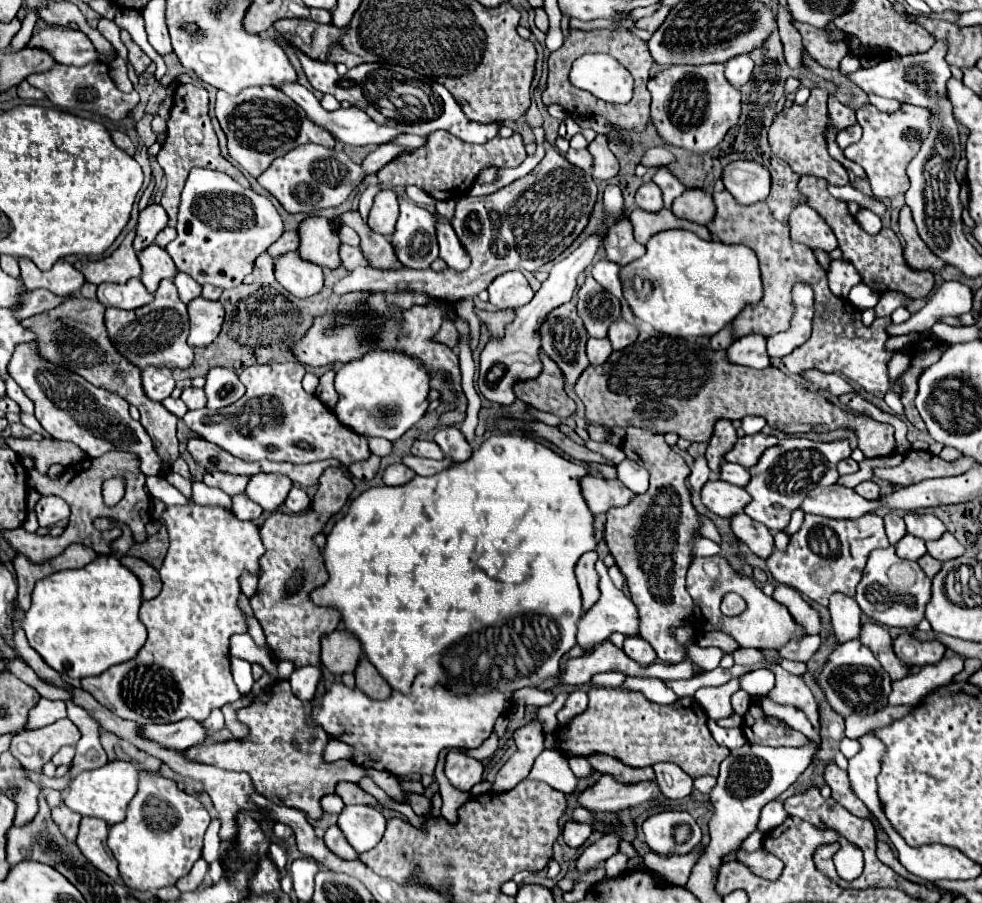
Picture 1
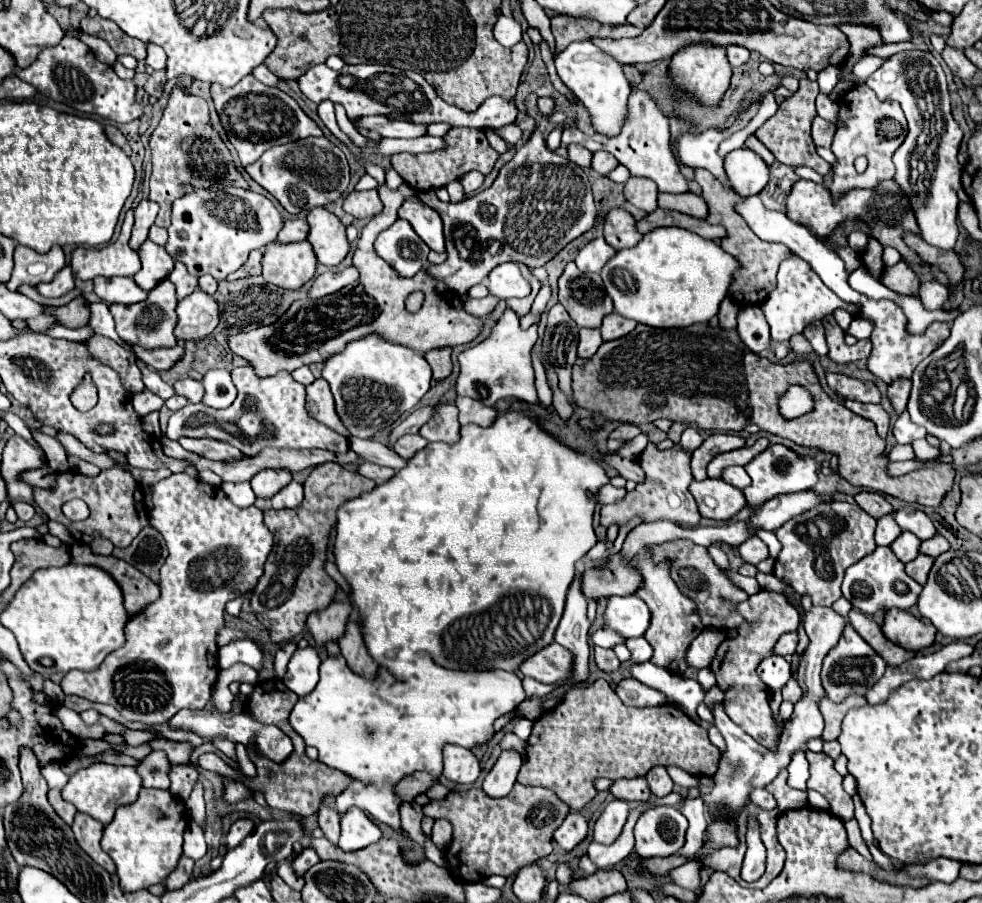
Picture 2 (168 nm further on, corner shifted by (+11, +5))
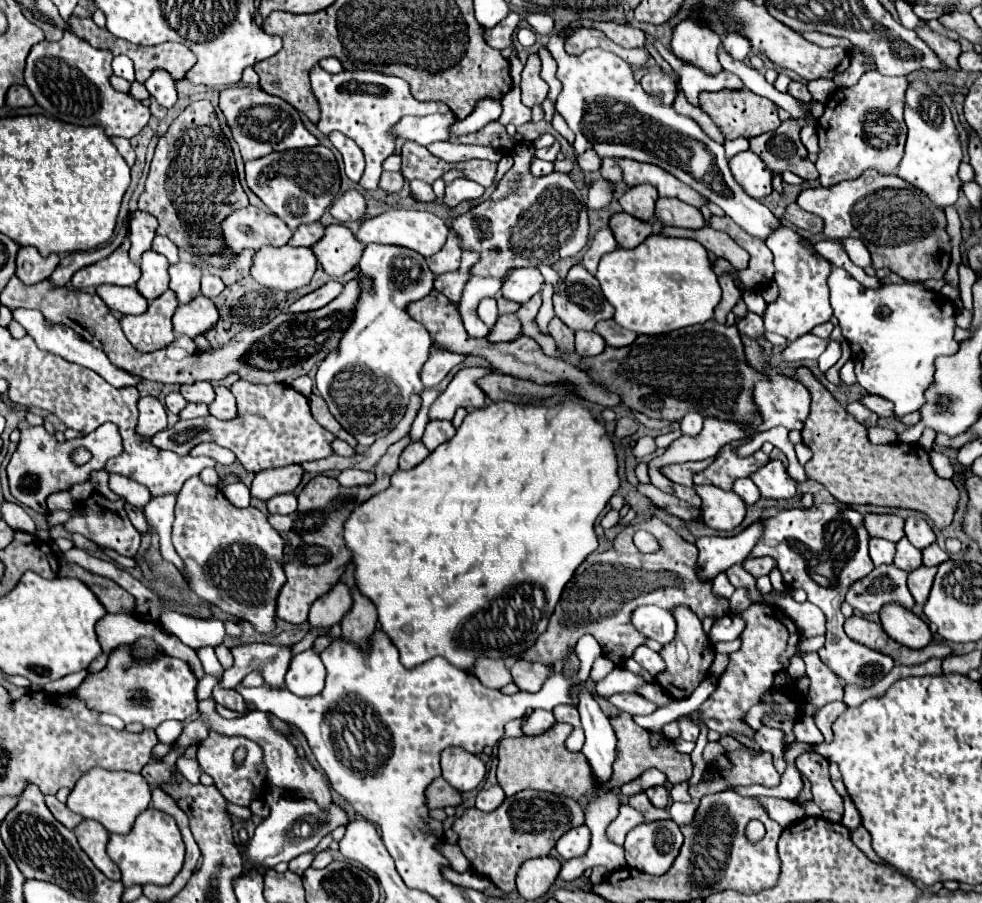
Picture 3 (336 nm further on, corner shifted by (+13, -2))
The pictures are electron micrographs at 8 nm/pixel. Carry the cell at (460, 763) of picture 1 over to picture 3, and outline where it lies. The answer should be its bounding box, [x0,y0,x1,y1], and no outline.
[442,747,486,791]

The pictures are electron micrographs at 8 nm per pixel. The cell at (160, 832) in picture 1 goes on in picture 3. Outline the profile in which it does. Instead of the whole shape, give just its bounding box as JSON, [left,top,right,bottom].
[108,807,184,887]

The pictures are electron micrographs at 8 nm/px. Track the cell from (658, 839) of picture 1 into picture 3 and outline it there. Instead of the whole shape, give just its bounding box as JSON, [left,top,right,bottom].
[626,821,682,875]

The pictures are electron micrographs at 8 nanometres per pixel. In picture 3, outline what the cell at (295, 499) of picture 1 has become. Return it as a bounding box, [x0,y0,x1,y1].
[268,493,298,515]

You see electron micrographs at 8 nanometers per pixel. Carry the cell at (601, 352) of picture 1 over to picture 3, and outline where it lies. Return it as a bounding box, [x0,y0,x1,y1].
[576,331,606,357]

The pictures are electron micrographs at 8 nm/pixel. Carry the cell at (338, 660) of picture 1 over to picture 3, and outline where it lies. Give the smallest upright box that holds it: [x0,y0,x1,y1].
[308,581,352,627]

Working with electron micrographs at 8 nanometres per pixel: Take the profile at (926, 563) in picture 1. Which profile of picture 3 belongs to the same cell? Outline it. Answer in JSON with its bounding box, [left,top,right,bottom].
[908,565,936,605]

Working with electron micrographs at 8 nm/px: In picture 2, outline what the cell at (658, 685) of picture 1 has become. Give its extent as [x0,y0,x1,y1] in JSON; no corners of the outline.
[616,678,666,706]

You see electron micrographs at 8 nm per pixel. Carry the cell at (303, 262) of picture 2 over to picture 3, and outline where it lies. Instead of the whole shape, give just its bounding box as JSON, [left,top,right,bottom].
[250,247,316,291]

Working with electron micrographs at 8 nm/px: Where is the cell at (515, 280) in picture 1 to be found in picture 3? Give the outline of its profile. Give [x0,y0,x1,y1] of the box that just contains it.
[502,267,544,303]

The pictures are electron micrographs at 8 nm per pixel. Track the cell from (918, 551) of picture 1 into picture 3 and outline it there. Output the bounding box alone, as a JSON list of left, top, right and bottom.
[894,537,922,571]

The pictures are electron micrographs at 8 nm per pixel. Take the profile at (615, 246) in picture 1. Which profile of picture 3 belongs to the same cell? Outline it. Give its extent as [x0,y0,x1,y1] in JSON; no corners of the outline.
[610,213,652,249]

